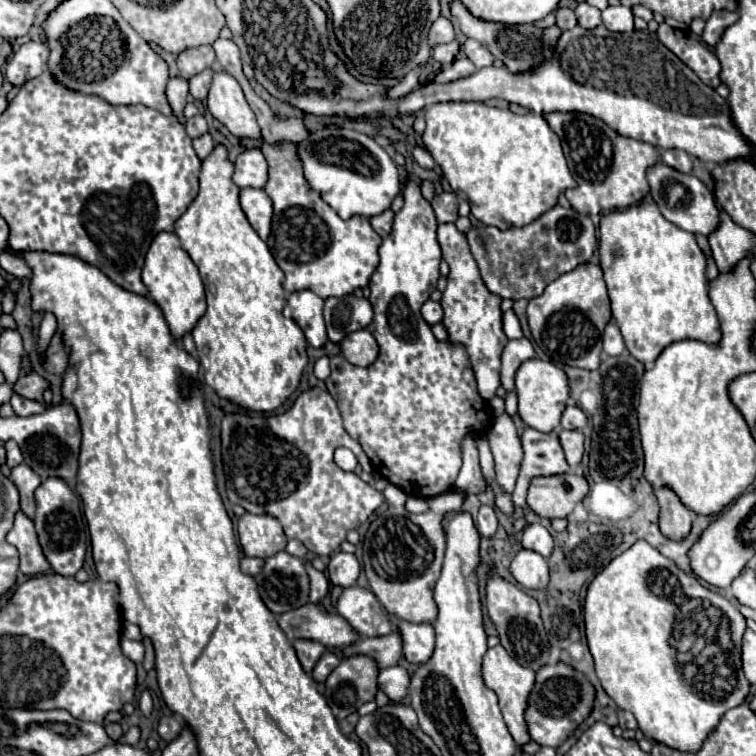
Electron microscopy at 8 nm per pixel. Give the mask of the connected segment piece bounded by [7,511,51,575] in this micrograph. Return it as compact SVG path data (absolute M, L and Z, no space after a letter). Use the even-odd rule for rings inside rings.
M25 513L15 515L15 525L7 535L7 541L17 547L21 555L21 573L25 575L41 575L51 565L47 565L47 559L43 557L41 545L37 541L37 533L33 527L33 521Z

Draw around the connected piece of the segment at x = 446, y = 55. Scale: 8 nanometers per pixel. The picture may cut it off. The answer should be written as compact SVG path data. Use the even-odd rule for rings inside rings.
M459 41L437 45L437 47L433 47L433 59L439 63L451 63L459 51L461 51Z

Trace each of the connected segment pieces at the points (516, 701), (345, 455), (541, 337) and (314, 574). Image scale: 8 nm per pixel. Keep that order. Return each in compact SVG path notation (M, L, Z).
M497 645L497 647L493 647L493 649L489 649L485 653L485 659L483 659L483 679L485 679L485 685L497 693L503 719L505 719L505 723L509 727L509 733L517 741L517 745L521 747L521 745L529 743L531 735L527 733L525 709L527 709L527 701L529 701L531 689L535 685L535 671L519 665L501 645Z
M347 447L335 449L335 463L337 463L343 471L355 471L355 467L357 467L357 459L355 459L355 455L353 455Z
M581 263L573 271L549 283L539 297L529 301L527 319L535 343L551 357L553 363L599 369L603 329L611 321L611 307L601 267Z
M305 561L305 567L307 567L307 573L309 573L309 579L311 579L311 601L313 603L317 603L317 601L321 601L323 597L327 597L327 593L329 593L329 581L327 581L327 577L321 573L321 571L317 571L313 565L311 565L311 561Z

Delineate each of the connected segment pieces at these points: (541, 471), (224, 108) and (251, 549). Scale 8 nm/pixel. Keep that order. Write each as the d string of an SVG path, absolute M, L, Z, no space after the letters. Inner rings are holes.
M527 427L521 435L523 445L523 461L521 461L521 473L517 477L515 491L511 499L515 505L515 513L527 513L527 489L533 477L549 477L549 475L561 475L569 471L569 465L565 461L563 447L561 447L558 431L542 433L537 429Z
M217 71L209 89L207 107L231 135L239 139L263 139L255 113L251 111L239 83L225 71Z
M245 513L239 517L237 531L239 543L247 557L267 559L283 551L287 545L287 537L283 533L281 523L271 515Z

